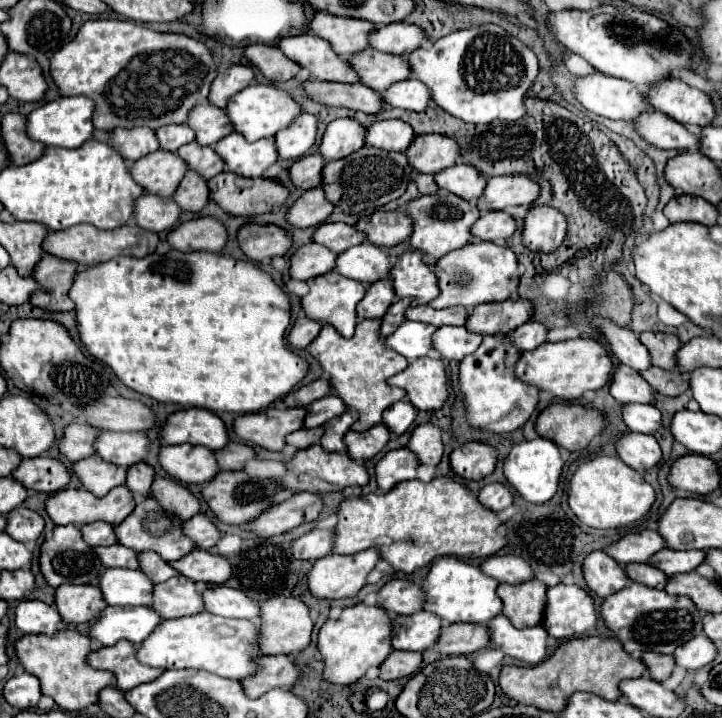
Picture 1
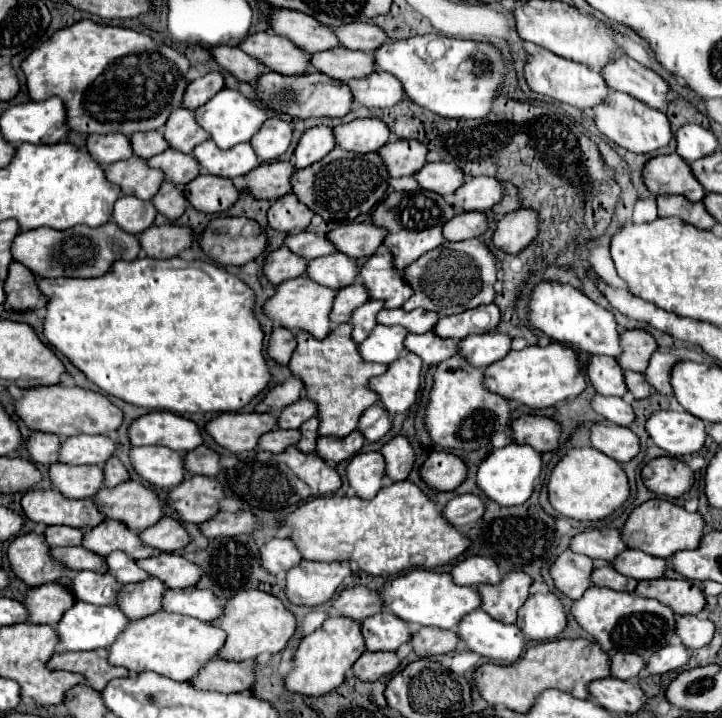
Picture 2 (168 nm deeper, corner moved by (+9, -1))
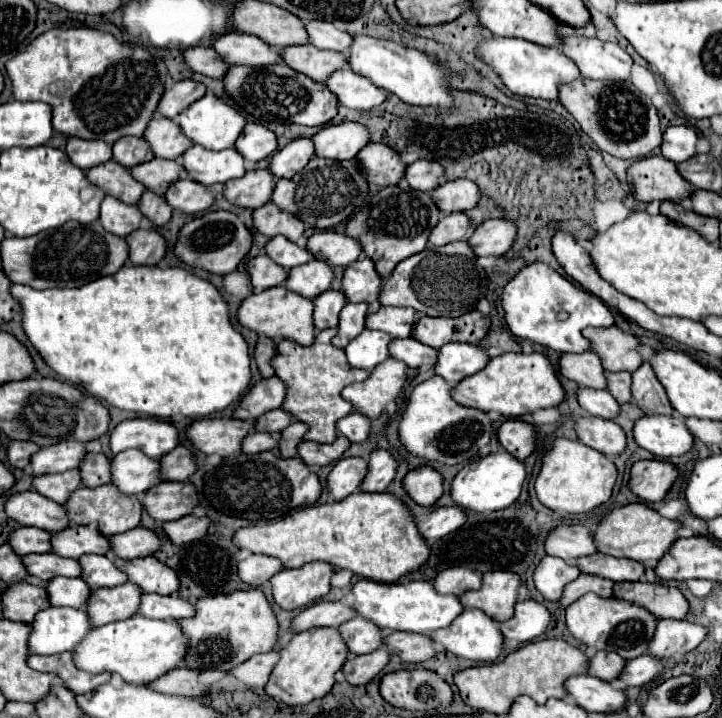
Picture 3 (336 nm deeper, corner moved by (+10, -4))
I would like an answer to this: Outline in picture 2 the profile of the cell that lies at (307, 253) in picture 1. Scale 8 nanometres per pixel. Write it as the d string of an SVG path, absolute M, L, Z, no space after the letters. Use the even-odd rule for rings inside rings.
M280 246L278 250L272 250L268 252L266 260L264 260L264 276L270 284L278 286L282 284L284 280L290 280L290 278L298 278L304 274L306 270L306 262L304 258L292 254L286 246Z

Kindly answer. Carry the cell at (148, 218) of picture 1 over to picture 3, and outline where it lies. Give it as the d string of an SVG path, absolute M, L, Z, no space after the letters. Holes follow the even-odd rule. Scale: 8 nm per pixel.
M107 195L105 201L101 203L99 221L109 233L119 235L119 237L127 237L133 229L141 227L143 213L139 211L139 207L125 205L123 201Z

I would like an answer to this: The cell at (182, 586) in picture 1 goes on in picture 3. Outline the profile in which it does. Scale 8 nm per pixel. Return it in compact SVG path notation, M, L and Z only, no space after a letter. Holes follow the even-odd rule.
M127 581L121 587L93 589L93 597L89 597L87 605L89 619L97 627L113 621L131 619L139 611L141 595L143 591L139 589L139 585L133 585L131 581Z

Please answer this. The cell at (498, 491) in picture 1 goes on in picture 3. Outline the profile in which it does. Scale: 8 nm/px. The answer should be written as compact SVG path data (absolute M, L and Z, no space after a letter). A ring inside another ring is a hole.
M453 505L453 507L433 509L429 519L423 517L417 521L417 525L419 525L421 535L425 535L429 541L435 541L435 539L441 539L441 537L457 531L459 527L463 527L465 521L467 521L465 511L457 505Z

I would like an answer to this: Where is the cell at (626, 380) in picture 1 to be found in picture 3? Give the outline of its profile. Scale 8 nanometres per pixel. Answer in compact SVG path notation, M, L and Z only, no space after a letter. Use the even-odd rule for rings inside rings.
M585 351L581 355L565 353L561 355L559 365L561 365L561 375L579 383L579 387L591 387L591 389L607 387L607 377L601 357L593 351Z

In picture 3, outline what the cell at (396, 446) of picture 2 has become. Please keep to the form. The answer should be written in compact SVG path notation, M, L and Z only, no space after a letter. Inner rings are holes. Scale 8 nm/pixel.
M375 449L369 457L369 473L365 477L365 481L361 483L363 491L387 491L389 483L393 481L397 473L397 461L391 455L391 451L385 449Z

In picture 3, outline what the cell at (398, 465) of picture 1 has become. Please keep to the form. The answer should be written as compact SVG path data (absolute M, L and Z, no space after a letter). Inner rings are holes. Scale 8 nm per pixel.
M361 457L339 459L327 477L327 485L329 485L329 491L335 497L335 501L341 501L341 499L349 497L351 493L359 491L361 483L367 475L367 469L369 469L369 465Z

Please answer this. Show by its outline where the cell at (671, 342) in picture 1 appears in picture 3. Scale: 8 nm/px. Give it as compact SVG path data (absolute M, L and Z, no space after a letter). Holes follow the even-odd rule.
M619 327L609 329L585 329L593 351L601 357L607 371L629 371L633 373L643 357L639 353L639 339L631 333L623 333Z

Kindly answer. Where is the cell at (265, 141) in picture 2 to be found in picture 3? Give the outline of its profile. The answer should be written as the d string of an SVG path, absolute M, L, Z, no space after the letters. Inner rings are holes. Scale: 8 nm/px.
M247 123L235 149L251 163L271 157L277 151L277 135L261 123Z

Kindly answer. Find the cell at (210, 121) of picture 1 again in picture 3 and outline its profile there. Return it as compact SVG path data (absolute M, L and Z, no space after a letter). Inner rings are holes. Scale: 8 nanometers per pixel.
M155 117L145 131L145 139L149 141L155 157L163 159L179 159L193 145L193 141L181 133L179 125L167 117Z

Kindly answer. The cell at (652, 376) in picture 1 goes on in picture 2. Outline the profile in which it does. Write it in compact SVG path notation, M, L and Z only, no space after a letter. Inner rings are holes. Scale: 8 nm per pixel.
M626 370L624 372L624 378L626 378L626 388L630 390L630 394L634 398L648 398L654 390L650 388L650 384L644 380L642 374L638 372L632 372L632 370Z

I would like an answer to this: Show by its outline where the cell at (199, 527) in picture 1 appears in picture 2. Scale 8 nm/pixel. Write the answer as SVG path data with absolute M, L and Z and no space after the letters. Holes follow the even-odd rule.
M160 518L154 526L142 530L140 538L146 542L146 546L158 548L160 552L174 552L190 542L188 532L174 518Z

